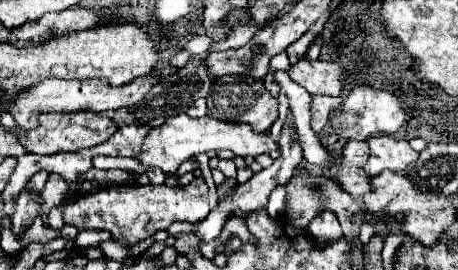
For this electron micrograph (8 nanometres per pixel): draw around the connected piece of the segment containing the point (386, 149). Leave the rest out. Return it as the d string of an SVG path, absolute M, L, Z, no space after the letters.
M373 136L367 142L371 148L371 156L363 170L369 176L377 176L383 170L405 170L411 162L419 158L419 152L415 152L407 140L395 140L391 136Z

